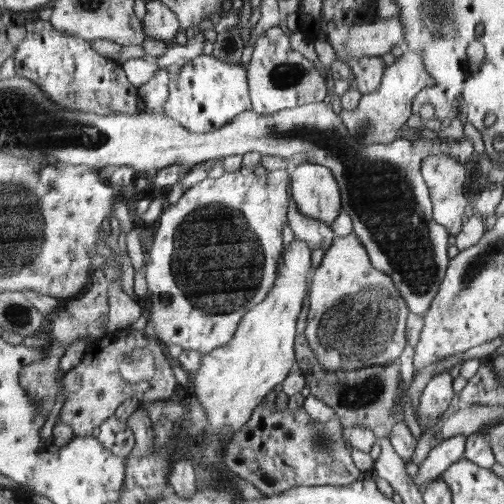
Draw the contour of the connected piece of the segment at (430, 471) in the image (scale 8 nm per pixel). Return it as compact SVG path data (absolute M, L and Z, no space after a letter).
M458 434L431 446L425 459L418 466L417 475L412 478L413 484L419 488L438 478L440 474L449 468L450 464L463 458L466 436Z

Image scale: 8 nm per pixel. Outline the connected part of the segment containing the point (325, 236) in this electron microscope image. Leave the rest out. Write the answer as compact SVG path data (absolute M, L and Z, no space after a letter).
M292 198L288 210L288 222L294 230L296 238L307 241L313 249L321 248L326 251L336 237L332 227L322 220L311 218L302 213L299 205Z

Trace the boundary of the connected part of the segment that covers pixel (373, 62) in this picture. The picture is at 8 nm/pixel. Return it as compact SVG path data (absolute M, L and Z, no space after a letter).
M349 57L344 62L350 67L360 91L369 94L380 85L386 67L379 57Z

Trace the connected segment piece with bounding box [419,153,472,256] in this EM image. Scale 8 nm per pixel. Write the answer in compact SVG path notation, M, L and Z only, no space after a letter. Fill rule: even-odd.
M429 154L419 162L419 174L429 187L431 196L431 217L435 223L444 226L453 236L453 242L449 242L449 254L455 256L459 250L455 246L455 236L460 232L460 226L465 224L465 218L469 218L469 166L463 166L457 162L452 154Z

